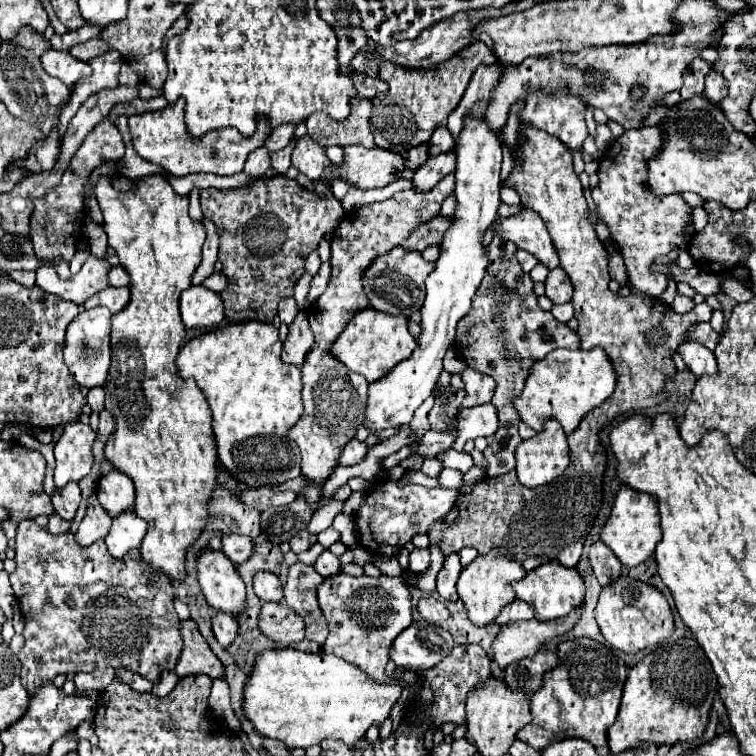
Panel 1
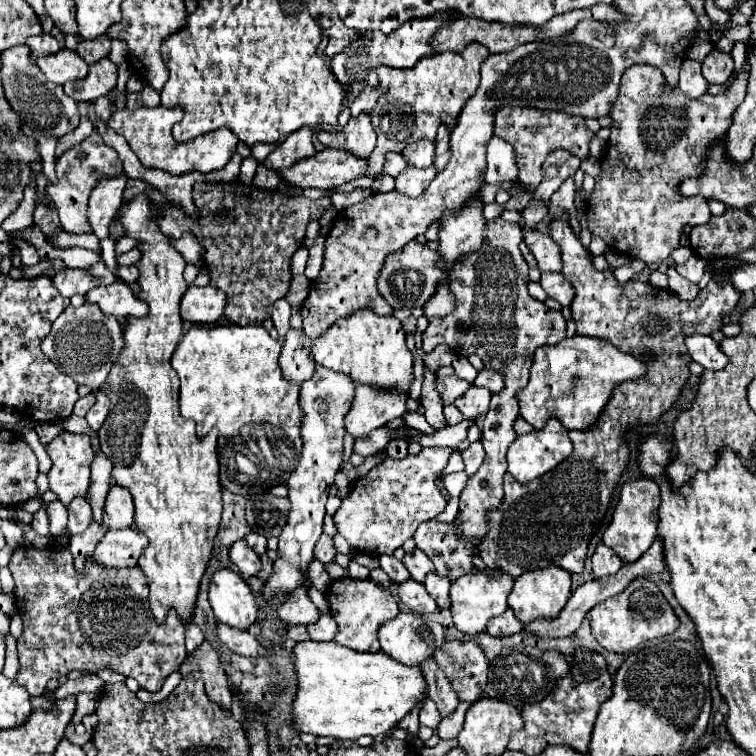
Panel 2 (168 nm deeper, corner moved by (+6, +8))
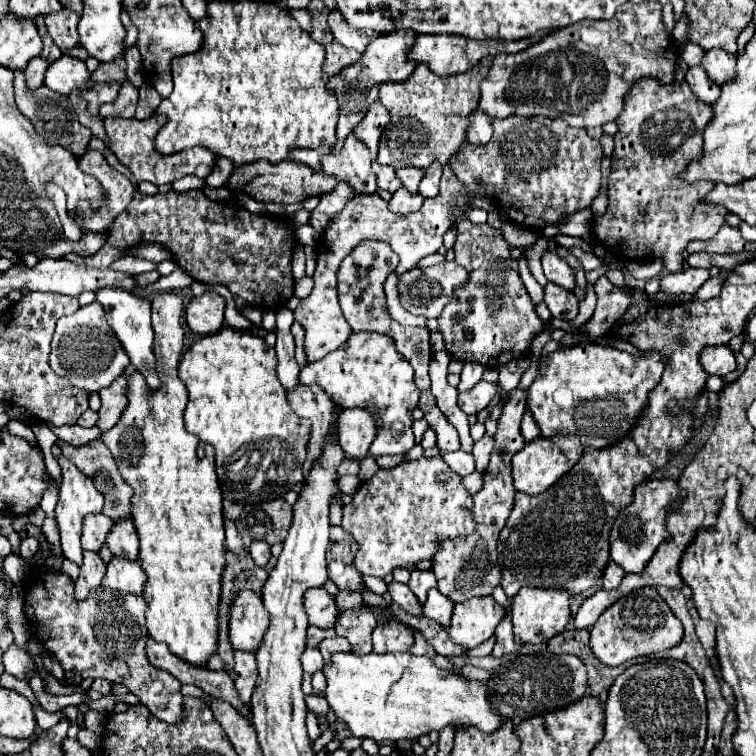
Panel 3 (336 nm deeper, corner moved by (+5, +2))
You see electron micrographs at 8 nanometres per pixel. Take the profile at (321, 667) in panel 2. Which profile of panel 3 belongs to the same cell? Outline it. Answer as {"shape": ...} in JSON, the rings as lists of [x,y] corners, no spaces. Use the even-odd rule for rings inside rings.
{"shape":[[[333,654],[333,664],[323,670],[327,678],[325,698],[337,718],[353,732],[375,742],[401,738],[417,740],[431,730],[441,732],[445,726],[473,726],[485,734],[493,734],[505,722],[489,698],[487,684],[465,680],[449,670],[441,670],[431,658],[405,654]]]}

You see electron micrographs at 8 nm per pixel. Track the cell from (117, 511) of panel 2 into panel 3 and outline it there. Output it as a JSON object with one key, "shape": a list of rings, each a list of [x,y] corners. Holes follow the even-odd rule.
{"shape":[[[131,520],[115,522],[111,534],[107,536],[107,548],[117,558],[139,560],[139,538]]]}

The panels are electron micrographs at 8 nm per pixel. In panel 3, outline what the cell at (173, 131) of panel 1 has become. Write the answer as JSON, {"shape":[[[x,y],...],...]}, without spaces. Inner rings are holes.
{"shape":[[[153,114],[145,120],[135,120],[135,118],[123,120],[123,118],[109,116],[103,120],[105,130],[107,130],[107,146],[117,156],[117,160],[133,172],[137,182],[147,180],[155,186],[165,186],[187,174],[193,174],[193,176],[199,176],[205,180],[211,174],[213,164],[215,164],[215,154],[211,154],[211,150],[195,146],[195,148],[183,150],[181,154],[171,154],[171,156],[161,156],[159,152],[155,152],[153,142],[155,142],[155,136],[161,130],[161,126],[165,126],[165,122],[167,122],[167,118],[161,114]]]}

